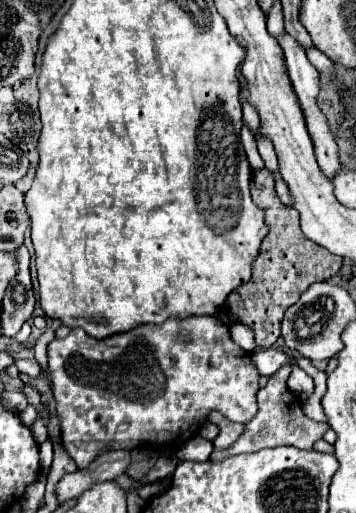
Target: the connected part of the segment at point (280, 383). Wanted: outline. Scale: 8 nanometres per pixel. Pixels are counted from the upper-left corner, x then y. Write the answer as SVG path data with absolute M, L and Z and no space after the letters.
M284 365L278 373L274 373L270 377L268 385L258 391L258 413L254 415L254 419L250 423L246 423L246 431L240 435L240 439L230 449L214 451L210 455L210 461L220 461L220 459L230 457L230 455L252 453L252 451L260 451L260 449L266 449L266 447L278 447L278 445L290 445L290 447L298 447L298 449L312 449L314 441L322 439L328 425L326 423L316 423L302 413L300 403L296 401L296 397L292 395L292 391L286 385L286 379L288 379L290 371L292 371L292 367Z

